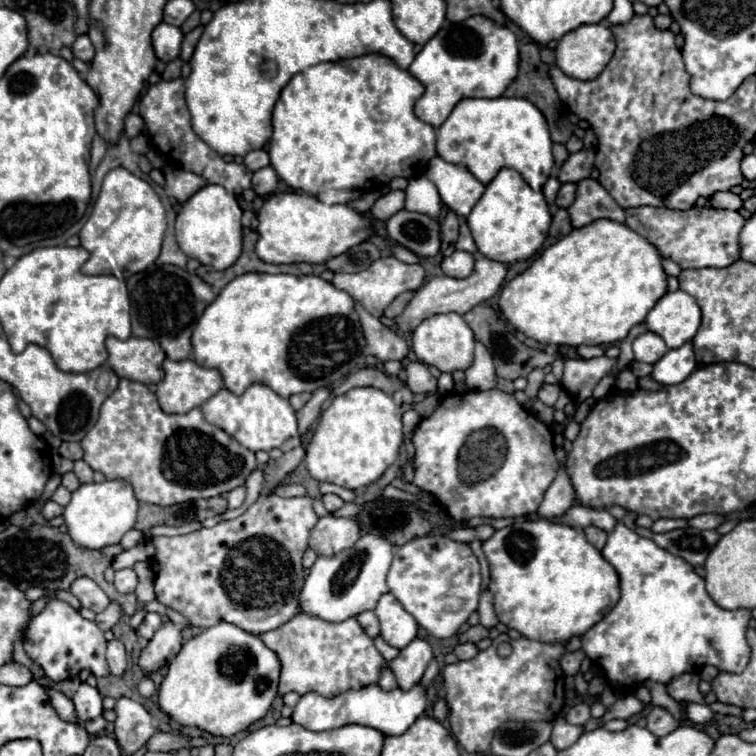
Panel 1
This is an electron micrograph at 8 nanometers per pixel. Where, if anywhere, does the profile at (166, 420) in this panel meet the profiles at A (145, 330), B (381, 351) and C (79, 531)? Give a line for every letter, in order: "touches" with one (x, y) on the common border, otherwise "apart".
A: apart
B: apart
C: touches (129, 484)

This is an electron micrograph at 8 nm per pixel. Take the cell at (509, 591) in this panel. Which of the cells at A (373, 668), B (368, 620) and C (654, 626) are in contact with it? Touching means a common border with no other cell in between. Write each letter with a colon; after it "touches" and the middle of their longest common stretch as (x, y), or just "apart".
A: apart
B: apart
C: touches (619, 591)

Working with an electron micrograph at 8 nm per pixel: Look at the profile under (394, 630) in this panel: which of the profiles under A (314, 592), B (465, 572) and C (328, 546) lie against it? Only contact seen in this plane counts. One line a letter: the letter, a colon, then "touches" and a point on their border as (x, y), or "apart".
A: touches (378, 599)
B: touches (405, 609)
C: apart

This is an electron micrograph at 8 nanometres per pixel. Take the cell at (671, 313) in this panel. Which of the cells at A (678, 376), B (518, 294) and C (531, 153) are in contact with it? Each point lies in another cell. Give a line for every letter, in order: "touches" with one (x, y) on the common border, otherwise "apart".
A: touches (680, 346)
B: touches (654, 305)
C: apart

